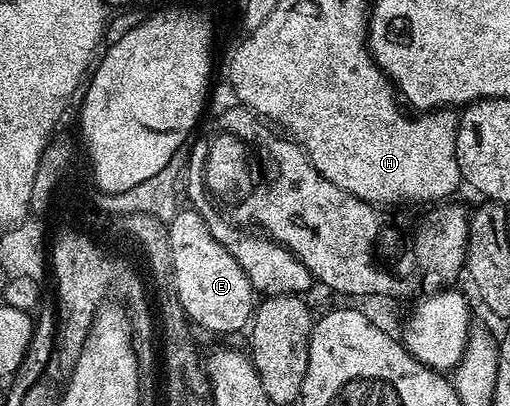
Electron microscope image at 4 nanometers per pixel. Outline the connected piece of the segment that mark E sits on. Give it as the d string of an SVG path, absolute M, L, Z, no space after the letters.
M178 210L168 222L172 281L189 320L209 332L237 332L250 323L255 311L255 293L243 266L211 238L207 222L195 210Z

